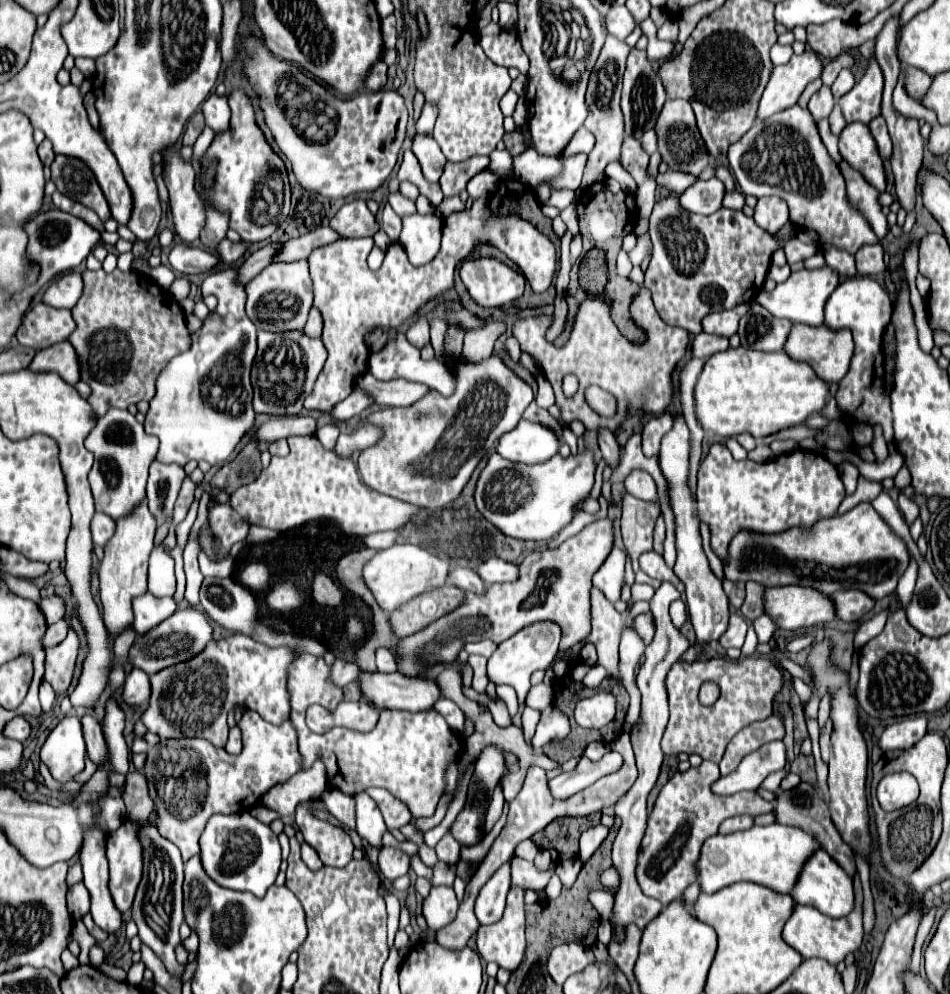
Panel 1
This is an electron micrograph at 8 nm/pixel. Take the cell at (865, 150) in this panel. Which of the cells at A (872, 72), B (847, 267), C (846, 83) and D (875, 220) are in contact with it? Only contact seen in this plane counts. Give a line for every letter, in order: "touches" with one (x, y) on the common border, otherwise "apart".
A: touches (858, 121)
B: apart
C: apart
D: touches (873, 186)

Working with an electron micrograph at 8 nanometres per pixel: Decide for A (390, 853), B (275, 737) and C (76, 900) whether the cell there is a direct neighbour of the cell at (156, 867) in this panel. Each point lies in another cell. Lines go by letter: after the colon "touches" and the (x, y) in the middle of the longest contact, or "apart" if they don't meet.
A: apart
B: touches (171, 842)
C: apart

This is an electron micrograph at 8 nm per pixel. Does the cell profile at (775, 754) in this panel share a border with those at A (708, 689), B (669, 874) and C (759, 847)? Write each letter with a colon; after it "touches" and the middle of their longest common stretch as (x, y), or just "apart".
A: apart
B: touches (727, 795)
C: apart

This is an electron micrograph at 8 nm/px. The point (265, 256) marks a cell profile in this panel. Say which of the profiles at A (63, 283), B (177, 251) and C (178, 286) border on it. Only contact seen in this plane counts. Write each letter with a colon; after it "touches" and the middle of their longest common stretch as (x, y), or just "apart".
A: apart
B: apart
C: apart

